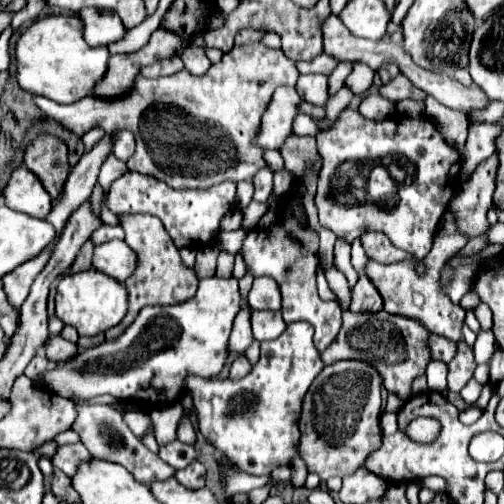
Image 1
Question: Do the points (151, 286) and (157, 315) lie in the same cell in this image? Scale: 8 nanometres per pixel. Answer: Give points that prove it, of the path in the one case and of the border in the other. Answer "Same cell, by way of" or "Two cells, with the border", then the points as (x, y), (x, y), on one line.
Two cells, with the border (106, 339), (115, 340), (120, 336), (136, 319), (140, 310), (146, 306), (176, 305), (189, 300), (196, 293), (199, 281)

